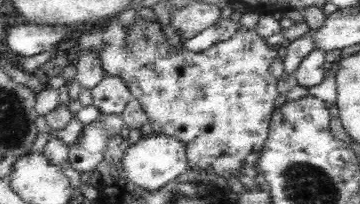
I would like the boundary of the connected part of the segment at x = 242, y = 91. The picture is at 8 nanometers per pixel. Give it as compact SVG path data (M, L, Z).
M138 18L129 25L123 25L121 20L115 19L104 28L93 26L93 30L84 30L69 53L80 57L84 52L94 52L105 76L123 81L140 103L154 134L182 143L190 171L220 177L236 188L246 157L252 152L262 151L268 141L272 113L278 107L274 104L280 94L276 88L277 78L268 71L273 60L279 59L276 48L258 36L255 27L244 29L242 25L230 40L202 52L187 48L176 50L164 31L158 20Z

